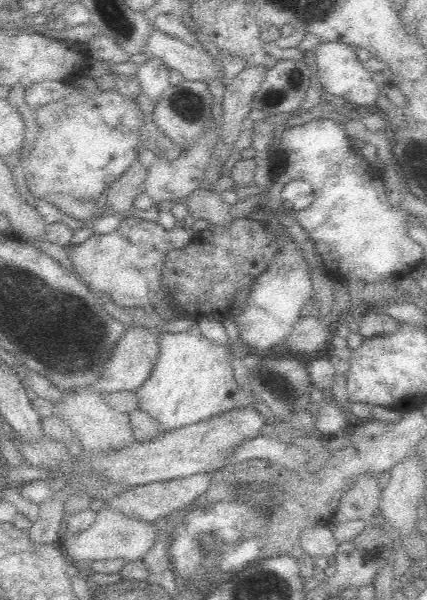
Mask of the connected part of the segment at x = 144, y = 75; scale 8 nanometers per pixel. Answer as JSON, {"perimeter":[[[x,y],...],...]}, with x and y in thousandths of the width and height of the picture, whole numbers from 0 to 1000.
{"perimeter":[[[347,97],[347,103],[321,115],[321,130],[328,140],[333,158],[358,173],[389,152],[396,140],[396,115],[368,97]]]}

